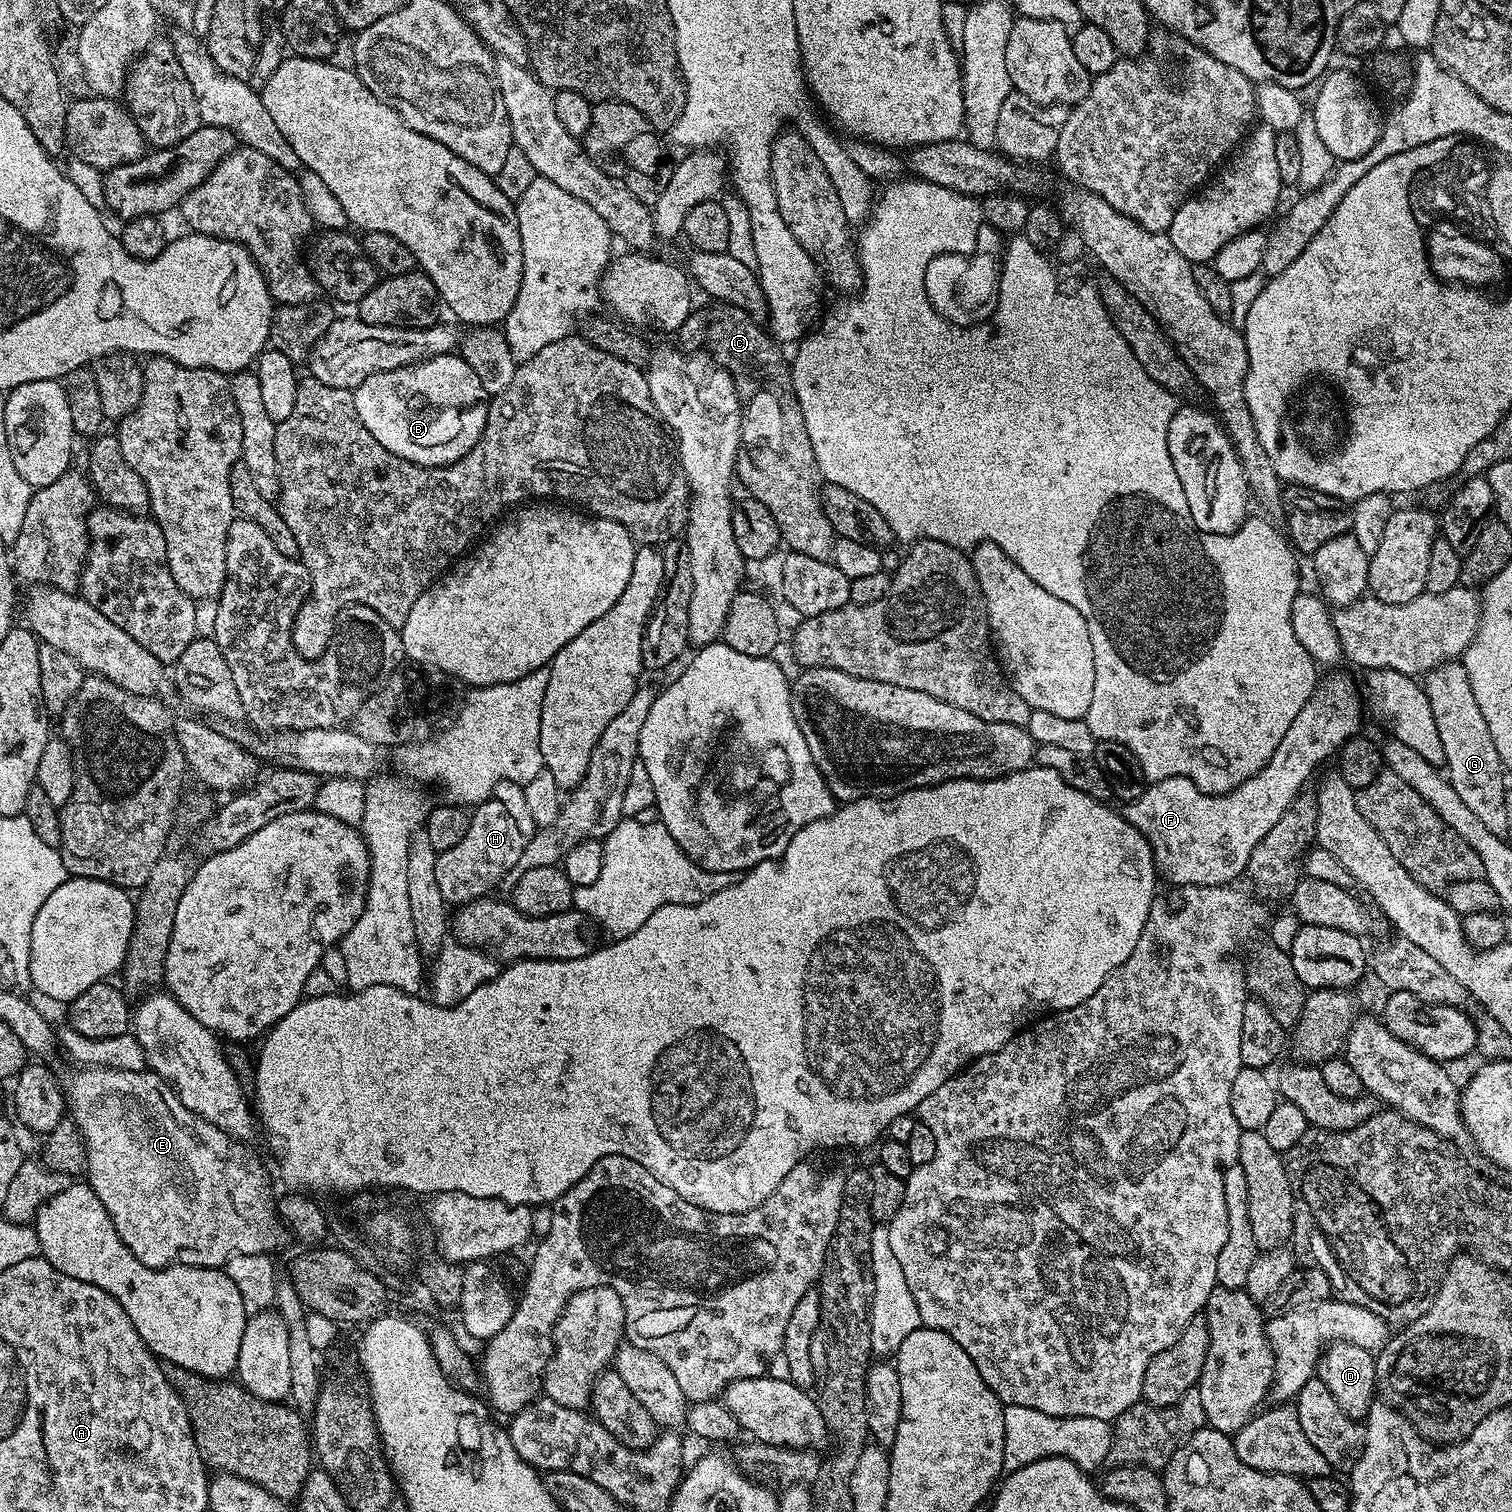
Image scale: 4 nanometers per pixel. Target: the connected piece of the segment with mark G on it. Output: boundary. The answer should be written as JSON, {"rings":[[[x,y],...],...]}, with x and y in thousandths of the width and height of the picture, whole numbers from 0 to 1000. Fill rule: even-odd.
{"rings":[[[968,438],[952,439],[941,448],[940,454],[945,462],[946,469],[948,470],[951,486],[956,496],[954,507],[958,518],[969,530],[970,535],[986,552],[997,554],[999,549],[996,546],[996,528],[999,524],[998,522],[995,522],[995,505],[991,501],[988,488],[985,488],[985,482],[983,480],[983,475],[980,475],[980,470],[975,462],[975,456],[972,456],[972,448]]]}

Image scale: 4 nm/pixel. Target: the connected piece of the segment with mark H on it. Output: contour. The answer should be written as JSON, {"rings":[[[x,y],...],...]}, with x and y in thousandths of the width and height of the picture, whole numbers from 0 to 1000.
{"rings":[[[327,528],[317,530],[312,535],[308,554],[306,554],[306,557],[303,557],[303,560],[290,564],[287,570],[287,581],[290,583],[290,589],[292,589],[292,594],[297,599],[304,599],[321,592],[323,589],[323,587],[328,584],[330,585],[335,577],[343,570],[343,567],[345,567],[347,558],[348,554],[345,552],[345,549],[343,549],[340,541],[337,541],[337,538],[335,538],[332,530],[329,530]]]}

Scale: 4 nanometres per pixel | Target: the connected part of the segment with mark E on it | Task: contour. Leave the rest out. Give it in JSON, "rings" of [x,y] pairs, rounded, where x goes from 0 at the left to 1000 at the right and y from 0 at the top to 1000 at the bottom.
{"rings":[[[56,706],[50,708],[48,715],[44,717],[44,733],[46,739],[53,746],[53,749],[57,758],[58,764],[58,774],[57,782],[62,787],[63,795],[65,798],[73,803],[75,808],[75,813],[78,813],[78,819],[94,835],[97,839],[111,839],[114,836],[125,836],[129,839],[146,839],[150,837],[153,831],[157,829],[180,829],[182,825],[188,820],[189,812],[184,804],[181,796],[181,788],[177,786],[177,778],[175,772],[164,765],[161,756],[157,755],[147,747],[138,743],[135,739],[130,738],[129,735],[124,733],[116,724],[115,720],[109,715],[104,710],[100,708],[78,708],[77,706]]]}

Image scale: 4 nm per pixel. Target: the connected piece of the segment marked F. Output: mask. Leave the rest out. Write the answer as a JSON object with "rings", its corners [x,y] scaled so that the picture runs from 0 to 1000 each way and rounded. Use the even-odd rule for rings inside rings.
{"rings":[[[878,447],[871,452],[868,461],[858,470],[858,475],[853,478],[853,480],[844,490],[841,500],[832,511],[827,511],[825,515],[821,516],[812,522],[802,525],[796,524],[784,513],[774,513],[771,516],[760,518],[752,529],[747,529],[743,532],[742,538],[759,555],[762,560],[762,567],[765,571],[765,576],[768,583],[773,582],[775,586],[789,585],[790,586],[806,586],[815,585],[819,579],[825,576],[827,565],[829,565],[829,560],[837,554],[838,550],[848,541],[851,533],[856,530],[856,528],[863,521],[862,519],[868,513],[868,510],[872,507],[873,503],[878,500],[883,501],[889,494],[891,489],[900,483],[899,463],[894,450],[890,447]]]}

